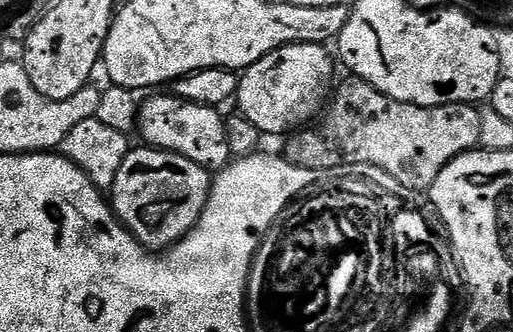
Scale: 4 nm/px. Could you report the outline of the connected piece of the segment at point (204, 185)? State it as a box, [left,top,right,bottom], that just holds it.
[109,147,212,251]

